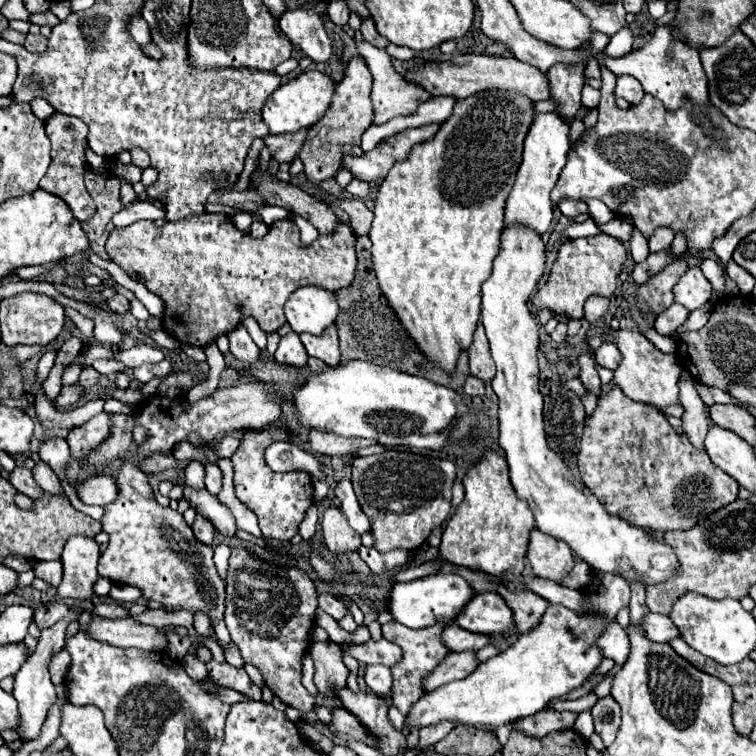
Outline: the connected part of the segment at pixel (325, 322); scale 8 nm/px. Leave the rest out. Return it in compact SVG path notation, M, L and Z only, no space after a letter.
M303 286L285 302L285 318L297 334L321 334L335 322L337 312L339 306L335 302L335 294L317 286Z

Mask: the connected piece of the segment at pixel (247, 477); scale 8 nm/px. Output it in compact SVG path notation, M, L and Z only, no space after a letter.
M263 428L245 432L237 452L231 456L233 470L235 470L235 494L237 498L259 518L259 528L265 538L277 540L291 540L297 532L297 526L305 518L307 508L313 504L313 484L307 472L287 472L279 474L273 472L263 452L275 440L289 440L285 428Z

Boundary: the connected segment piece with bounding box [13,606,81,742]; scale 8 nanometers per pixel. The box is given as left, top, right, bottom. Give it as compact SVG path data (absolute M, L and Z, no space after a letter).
M71 606L71 612L61 618L57 624L53 624L51 628L45 628L41 630L41 638L39 638L39 644L37 644L37 650L33 652L33 656L21 666L21 670L17 672L15 676L15 688L13 688L13 698L19 702L19 734L31 742L35 738L41 736L41 728L47 720L47 714L49 714L49 708L57 702L57 694L55 694L55 688L53 688L53 682L49 678L49 664L51 664L51 658L63 650L63 644L65 644L65 628L67 624L73 620L75 612L79 612L81 608L77 606Z

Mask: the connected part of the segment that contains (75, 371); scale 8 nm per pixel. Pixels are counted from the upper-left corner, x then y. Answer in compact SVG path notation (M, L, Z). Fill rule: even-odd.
M77 358L69 366L69 368L65 369L62 376L62 386L70 386L76 384L83 368L83 361L80 358Z

